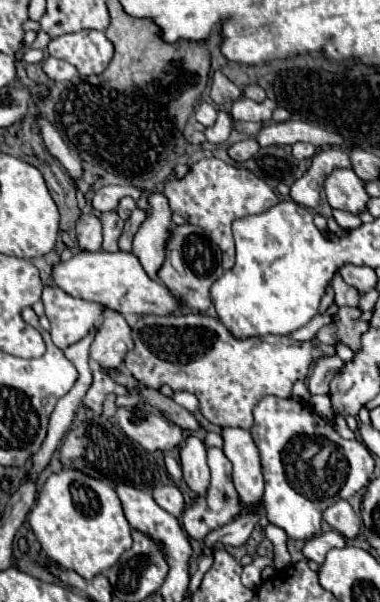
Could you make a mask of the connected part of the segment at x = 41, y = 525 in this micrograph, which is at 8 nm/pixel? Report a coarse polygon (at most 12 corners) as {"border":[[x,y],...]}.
{"border":[[77,468],[29,512],[43,552],[83,578],[131,546],[115,488]]}

